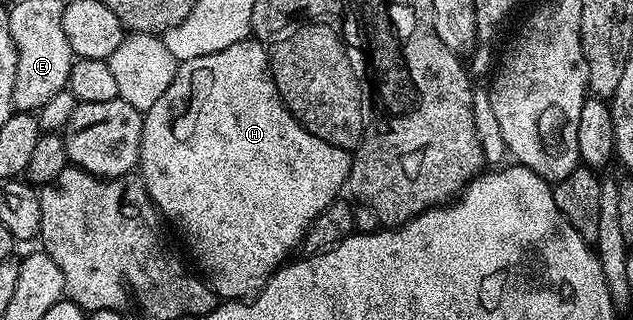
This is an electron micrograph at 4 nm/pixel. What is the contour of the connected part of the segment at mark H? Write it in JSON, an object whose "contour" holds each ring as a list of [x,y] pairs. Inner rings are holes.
{"contour":[[[247,39],[232,43],[232,47],[224,47],[224,51],[216,51],[212,55],[200,55],[196,59],[179,64],[172,83],[168,83],[168,91],[164,91],[164,95],[160,95],[160,99],[156,99],[156,103],[152,103],[152,107],[145,110],[136,169],[146,174],[150,194],[157,198],[158,205],[161,205],[178,226],[181,226],[182,235],[174,235],[174,237],[182,239],[182,245],[186,243],[186,236],[190,237],[190,245],[194,247],[196,261],[198,261],[198,270],[192,275],[195,284],[205,289],[214,301],[227,301],[253,298],[258,290],[264,288],[266,282],[279,272],[281,265],[278,264],[282,260],[285,262],[291,256],[289,253],[297,245],[299,248],[303,244],[305,235],[314,220],[332,202],[339,200],[341,193],[338,192],[341,189],[343,192],[344,186],[350,180],[351,160],[351,154],[347,150],[336,147],[332,143],[324,143],[324,139],[309,133],[292,116],[273,82],[265,48],[255,39]]]}

